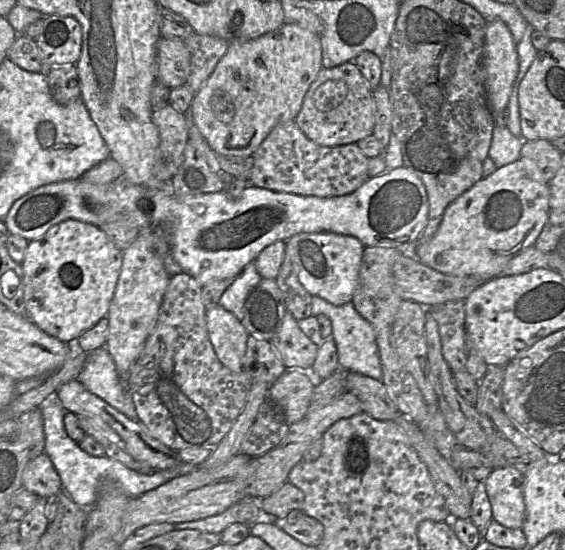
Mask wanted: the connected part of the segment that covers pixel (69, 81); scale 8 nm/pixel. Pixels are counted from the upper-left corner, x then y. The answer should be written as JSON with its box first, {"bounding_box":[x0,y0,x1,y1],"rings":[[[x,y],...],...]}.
{"bounding_box":[47,64,81,105],"rings":[[[75,64],[55,65],[47,69],[48,88],[53,100],[61,105],[81,98],[81,86]]]}

